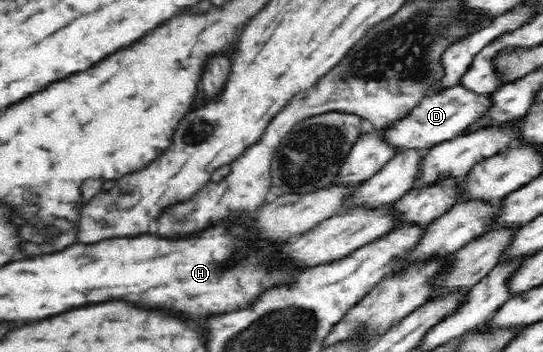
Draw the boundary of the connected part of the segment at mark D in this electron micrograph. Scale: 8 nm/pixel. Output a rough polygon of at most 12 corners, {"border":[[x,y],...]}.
{"border":[[460,84],[420,99],[382,140],[426,151],[488,110]]}

